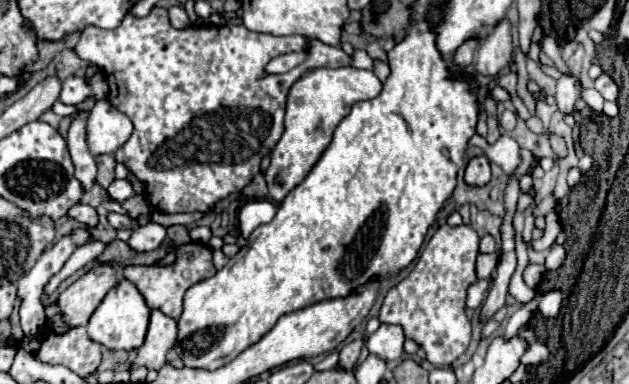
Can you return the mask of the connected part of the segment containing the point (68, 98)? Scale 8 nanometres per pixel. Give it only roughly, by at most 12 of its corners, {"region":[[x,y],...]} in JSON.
{"region":[[70,76],[62,82],[60,100],[80,104],[90,94],[100,96],[98,78],[86,84]]}

